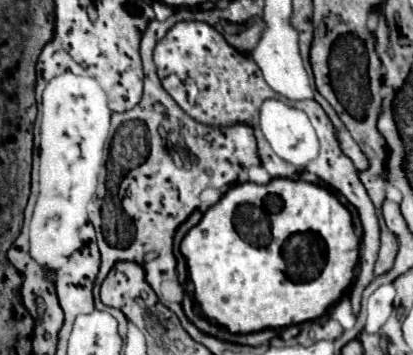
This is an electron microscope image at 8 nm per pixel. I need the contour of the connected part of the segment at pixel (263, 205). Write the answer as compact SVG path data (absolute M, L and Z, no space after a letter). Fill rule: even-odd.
M271 179L271 183L267 183L267 185L257 185L257 183L233 185L219 199L219 203L209 207L209 211L201 217L201 221L183 237L181 253L187 261L189 277L195 285L195 301L199 303L203 315L209 321L215 321L215 323L223 325L231 333L257 333L257 331L265 331L265 329L281 329L281 327L289 327L289 325L297 325L297 323L303 323L303 321L317 319L333 303L337 303L341 299L341 295L345 293L345 287L351 285L351 281L353 281L353 269L355 269L357 259L359 259L359 239L357 239L355 229L353 229L351 213L335 199L335 195L329 189L317 187L317 185L305 183L305 181Z

